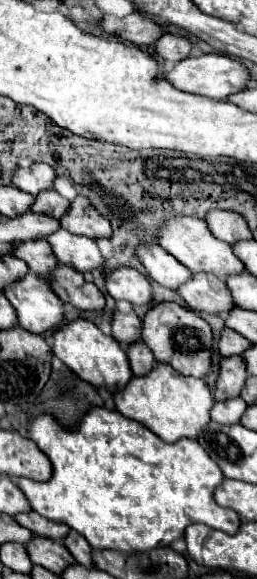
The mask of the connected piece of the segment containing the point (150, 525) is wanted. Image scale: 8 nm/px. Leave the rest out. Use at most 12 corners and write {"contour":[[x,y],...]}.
{"contour":[[97,407],[29,425],[39,515],[93,549],[147,553],[191,523],[235,535],[195,439]]}

